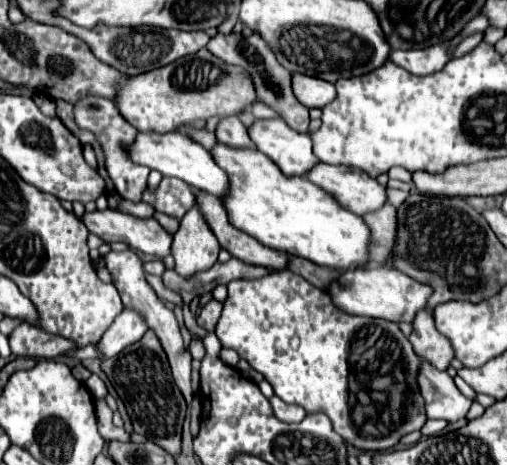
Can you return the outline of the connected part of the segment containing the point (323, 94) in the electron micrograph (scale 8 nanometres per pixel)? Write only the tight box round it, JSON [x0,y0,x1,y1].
[291,75,335,107]

